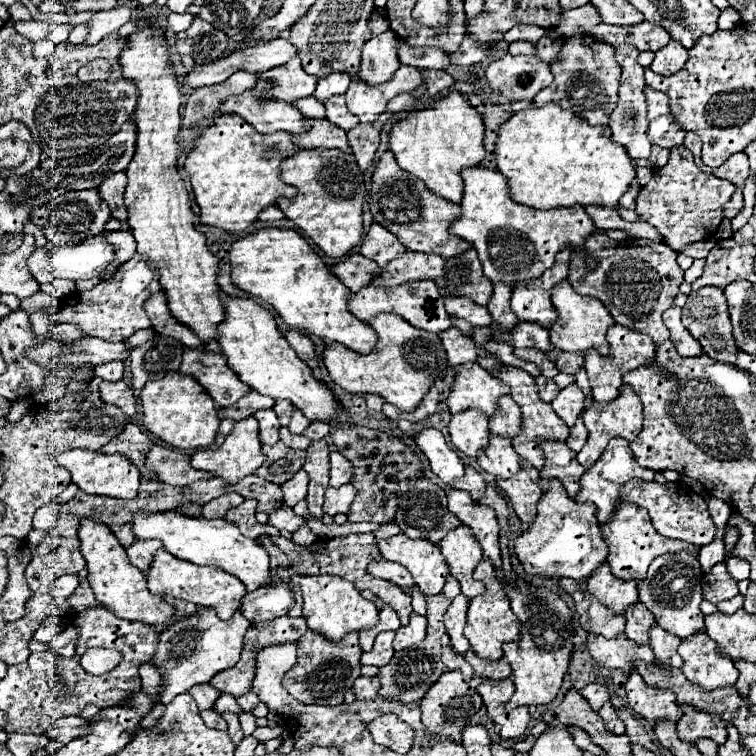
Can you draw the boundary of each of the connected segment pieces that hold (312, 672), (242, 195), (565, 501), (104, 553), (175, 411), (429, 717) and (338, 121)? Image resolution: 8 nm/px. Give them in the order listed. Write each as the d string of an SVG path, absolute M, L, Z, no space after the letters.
M307 630L297 640L297 664L285 674L283 686L301 702L305 704L325 704L325 706L339 706L343 704L345 692L353 686L355 678L361 674L361 658L363 650L359 646L359 634L351 632L339 644L331 644L319 632Z
M237 114L217 116L209 128L199 132L184 164L191 178L195 202L201 208L201 224L227 232L243 232L257 220L257 214L273 206L277 198L293 198L297 188L281 180L281 160L295 150L297 146L291 142L289 132L259 134Z
M559 480L549 482L549 490L543 492L539 504L537 504L537 516L533 524L527 526L527 530L521 532L521 536L515 538L515 552L519 562L523 564L527 574L541 574L541 576L569 576L573 580L587 580L593 570L597 570L605 558L607 558L607 544L601 536L599 522L595 516L595 506L589 502L575 502L569 498L565 488L559 484Z
M81 520L77 536L81 540L81 554L87 560L87 570L89 570L87 580L91 582L95 598L105 608L115 612L119 618L139 620L143 624L169 626L173 622L173 612L175 610L165 602L163 596L151 594L147 590L145 574L129 562L129 558L125 554L125 548L115 538L115 534L109 532L109 528L105 528L105 524L101 524L97 520Z
M169 372L161 380L153 380L145 384L139 394L143 404L143 426L159 436L163 442L171 444L179 450L199 450L207 448L217 434L219 418L217 408L211 396L197 384L193 376L185 376L181 372Z
M453 670L453 672L445 672L429 690L427 696L419 702L421 708L421 720L427 726L429 732L439 734L439 736L449 736L455 742L461 742L461 730L469 724L469 718L473 714L479 712L479 708L483 706L481 696L477 694L477 686L479 686L481 678L473 676L469 682L463 680L461 672Z
M331 96L329 100L323 102L323 106L325 106L325 118L327 118L329 122L333 122L335 126L343 128L345 132L351 130L351 128L355 128L355 126L359 124L359 118L353 116L353 114L347 110L347 106L345 106L345 96Z

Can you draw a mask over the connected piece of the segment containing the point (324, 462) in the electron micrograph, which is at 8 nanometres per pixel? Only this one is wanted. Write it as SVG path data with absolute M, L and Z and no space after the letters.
M317 440L309 444L303 470L309 476L309 494L307 494L309 512L315 518L321 518L323 492L329 486L329 446L325 440Z

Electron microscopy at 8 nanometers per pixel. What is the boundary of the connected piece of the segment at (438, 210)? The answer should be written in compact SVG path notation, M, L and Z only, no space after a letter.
M391 150L383 152L383 156L379 158L371 182L373 184L369 190L369 210L373 214L373 220L393 232L407 250L435 252L443 258L453 258L471 248L465 240L447 232L449 224L459 216L459 204L453 204L451 200L439 198L437 194L429 192L423 182L415 180L415 176L399 168Z

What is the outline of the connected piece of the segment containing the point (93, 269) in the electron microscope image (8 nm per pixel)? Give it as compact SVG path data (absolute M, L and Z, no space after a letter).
M97 234L81 244L51 244L47 242L43 248L37 248L31 258L27 260L27 266L33 274L33 278L39 284L47 284L55 278L67 278L67 280L87 280L99 276L111 262L113 262L113 246L105 240L105 236Z

